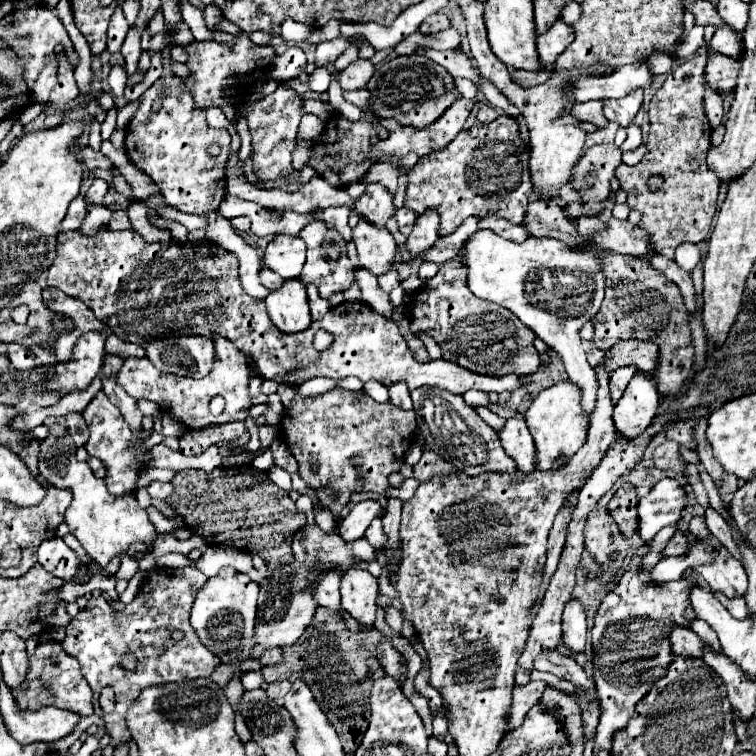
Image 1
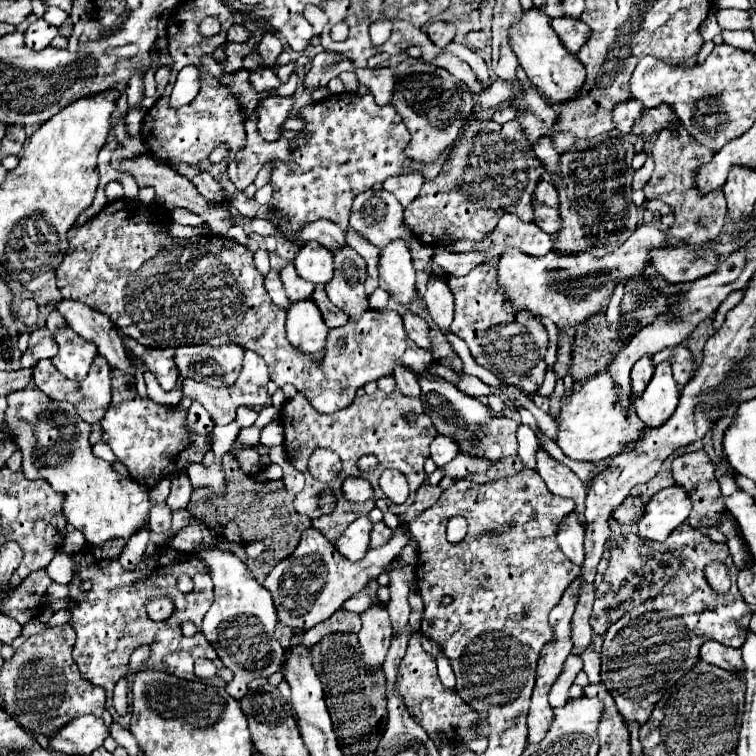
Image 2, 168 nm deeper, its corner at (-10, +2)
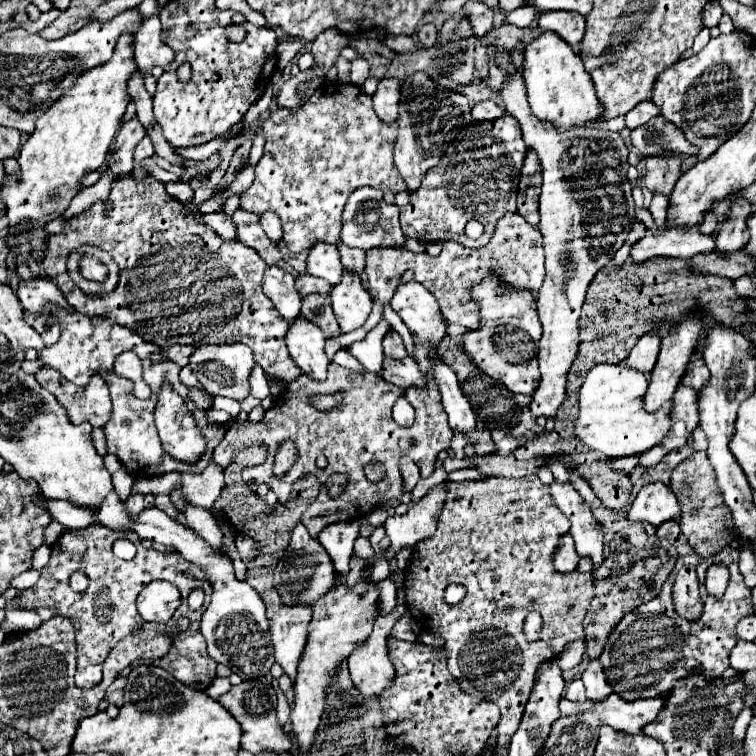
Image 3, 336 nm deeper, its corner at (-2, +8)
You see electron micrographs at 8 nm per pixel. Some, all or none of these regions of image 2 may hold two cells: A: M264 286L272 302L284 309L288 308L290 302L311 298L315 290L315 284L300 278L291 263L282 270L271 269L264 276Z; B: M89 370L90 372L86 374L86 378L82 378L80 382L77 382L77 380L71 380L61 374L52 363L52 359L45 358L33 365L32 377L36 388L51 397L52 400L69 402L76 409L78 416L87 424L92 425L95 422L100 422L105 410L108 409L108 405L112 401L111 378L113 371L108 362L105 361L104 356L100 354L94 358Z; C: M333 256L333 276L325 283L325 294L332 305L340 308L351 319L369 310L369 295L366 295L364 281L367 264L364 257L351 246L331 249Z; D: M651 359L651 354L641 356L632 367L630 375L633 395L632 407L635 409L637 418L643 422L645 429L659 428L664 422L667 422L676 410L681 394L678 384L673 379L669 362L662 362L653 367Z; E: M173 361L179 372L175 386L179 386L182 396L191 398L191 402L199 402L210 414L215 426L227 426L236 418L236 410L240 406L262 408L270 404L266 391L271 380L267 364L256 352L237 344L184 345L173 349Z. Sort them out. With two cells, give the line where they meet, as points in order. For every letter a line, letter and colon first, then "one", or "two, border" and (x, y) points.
A: two, border (279, 270), (278, 273), (282, 287), (290, 301)
B: one
C: one
D: two, border (654, 367), (651, 378), (642, 393), (633, 397)
E: two, border (245, 349), (239, 372), (229, 386), (214, 386), (198, 379), (179, 377)

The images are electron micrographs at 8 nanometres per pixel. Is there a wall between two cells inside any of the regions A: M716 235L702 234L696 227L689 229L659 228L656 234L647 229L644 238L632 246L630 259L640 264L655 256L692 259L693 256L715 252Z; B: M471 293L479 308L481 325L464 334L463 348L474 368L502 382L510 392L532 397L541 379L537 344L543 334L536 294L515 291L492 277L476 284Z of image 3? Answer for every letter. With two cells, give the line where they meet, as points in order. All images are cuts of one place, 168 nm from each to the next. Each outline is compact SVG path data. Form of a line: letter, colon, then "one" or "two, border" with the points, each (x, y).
A: one
B: one

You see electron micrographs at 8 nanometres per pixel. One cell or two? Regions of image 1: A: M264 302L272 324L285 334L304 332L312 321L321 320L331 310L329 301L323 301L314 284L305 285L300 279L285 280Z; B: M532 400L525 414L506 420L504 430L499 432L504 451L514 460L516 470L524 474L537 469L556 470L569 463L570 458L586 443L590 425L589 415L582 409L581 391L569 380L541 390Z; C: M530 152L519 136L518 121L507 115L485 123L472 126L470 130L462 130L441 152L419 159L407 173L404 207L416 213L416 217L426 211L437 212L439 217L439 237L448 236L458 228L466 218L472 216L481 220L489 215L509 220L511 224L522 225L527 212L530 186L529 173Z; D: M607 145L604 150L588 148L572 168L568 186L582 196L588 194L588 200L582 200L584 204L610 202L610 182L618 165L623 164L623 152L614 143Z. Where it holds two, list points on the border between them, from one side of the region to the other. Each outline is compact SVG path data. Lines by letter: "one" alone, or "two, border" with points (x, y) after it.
A: two, border (306, 285), (305, 291), (308, 308), (310, 317), (313, 320)
B: two, border (523, 415), (533, 440), (534, 460), (537, 468)
C: one
D: one

